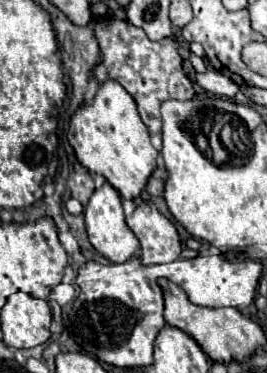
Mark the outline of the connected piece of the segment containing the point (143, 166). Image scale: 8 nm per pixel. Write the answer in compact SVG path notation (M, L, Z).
M113 80L99 86L95 102L91 106L83 104L71 116L67 138L81 166L87 168L91 174L107 178L107 182L121 194L123 200L139 198L157 166L155 160L159 154L151 146L149 132L139 118L135 100L121 84Z

